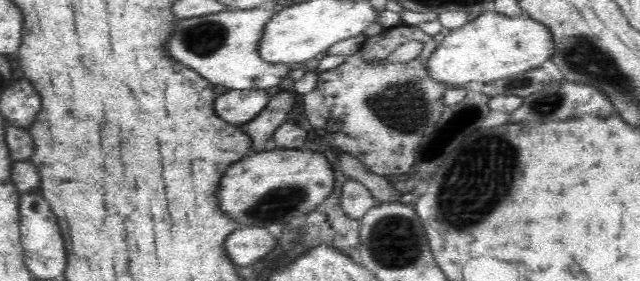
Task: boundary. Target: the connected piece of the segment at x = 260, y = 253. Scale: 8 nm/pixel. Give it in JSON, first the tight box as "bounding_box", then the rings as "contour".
{"bounding_box":[226,226,278,265],"contour":[[[244,226],[240,227],[227,238],[226,250],[236,265],[252,265],[264,259],[272,249],[276,249],[278,237],[270,234],[265,226]]]}

